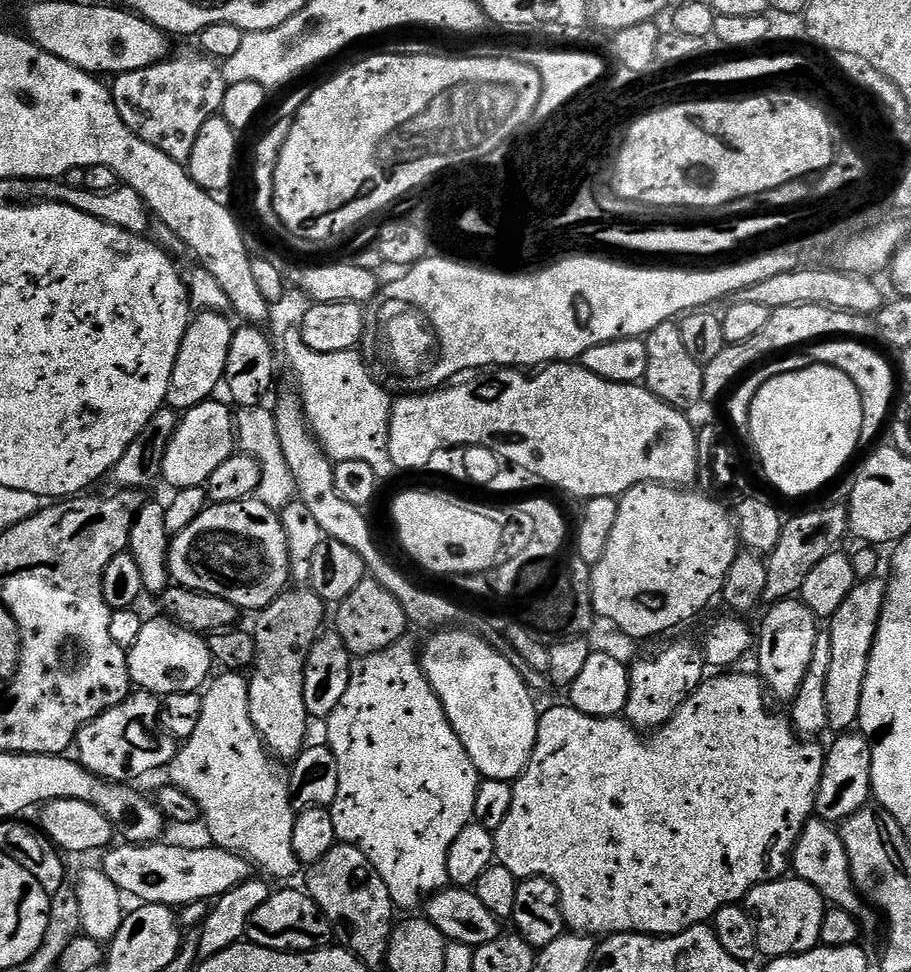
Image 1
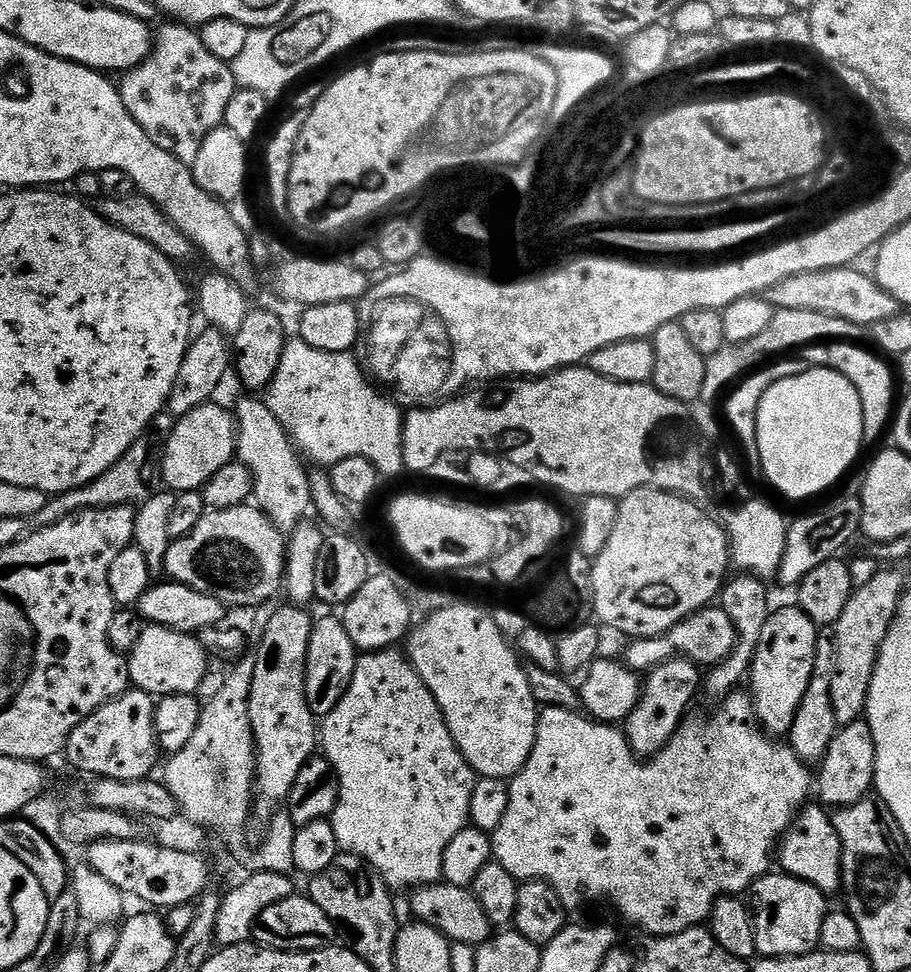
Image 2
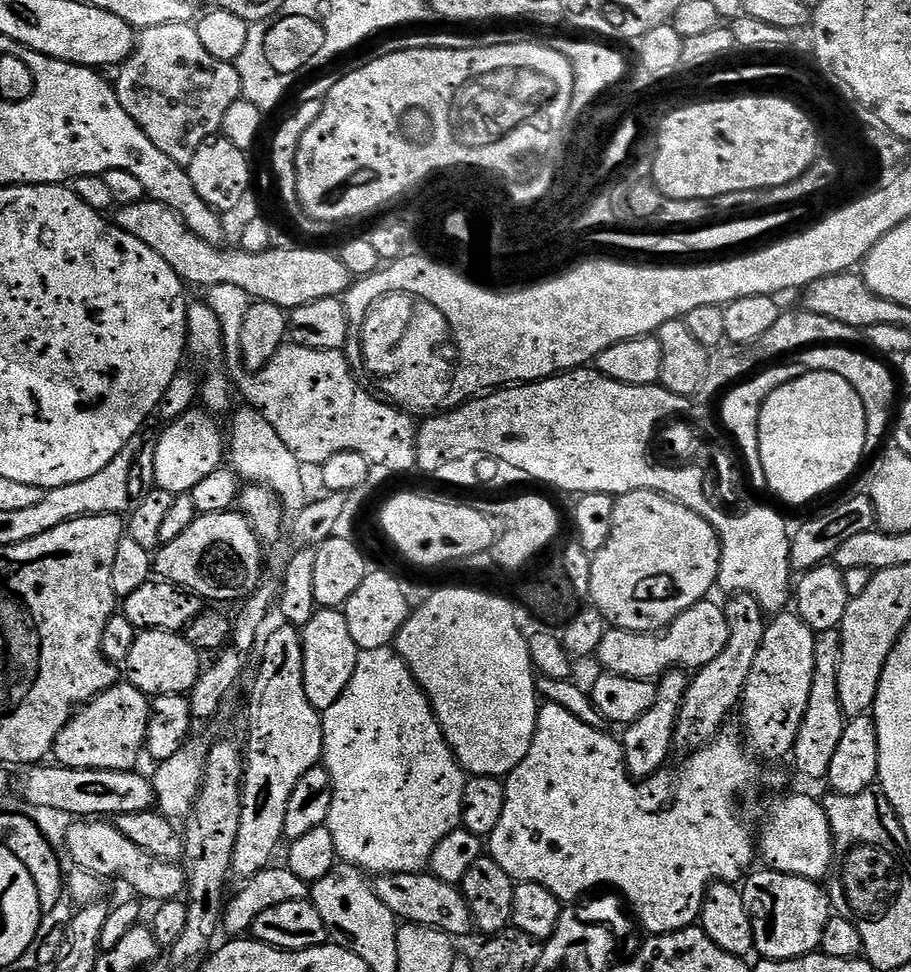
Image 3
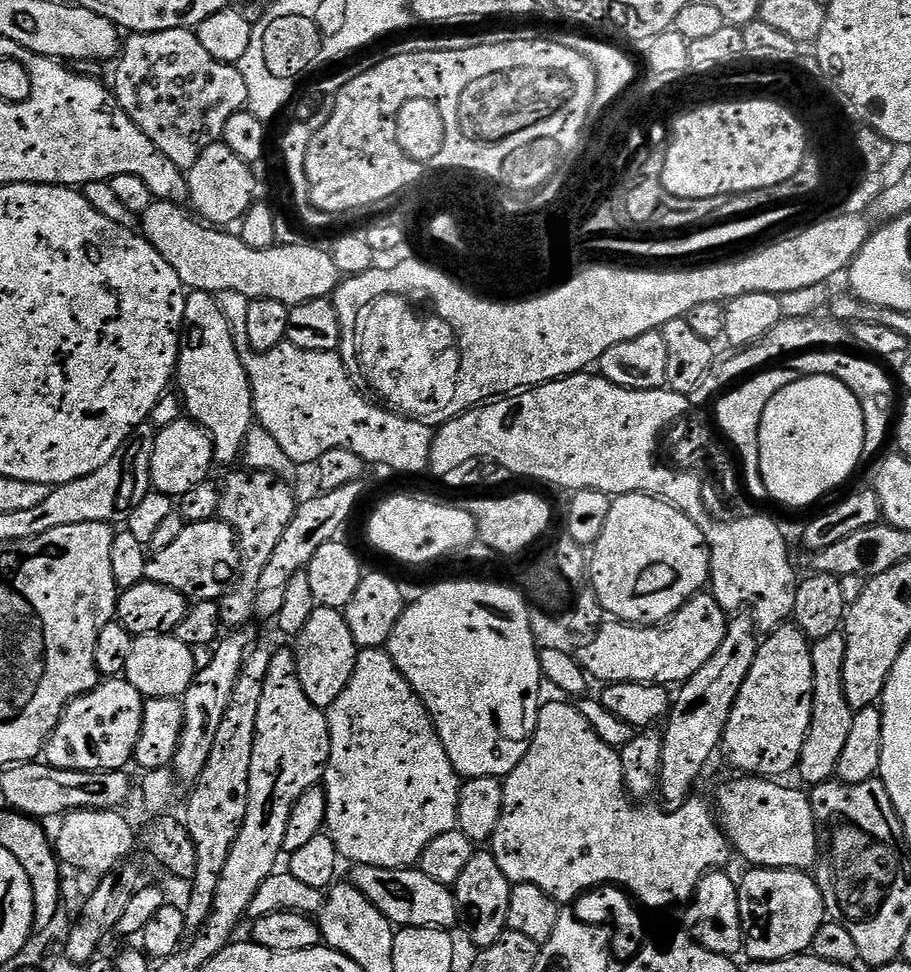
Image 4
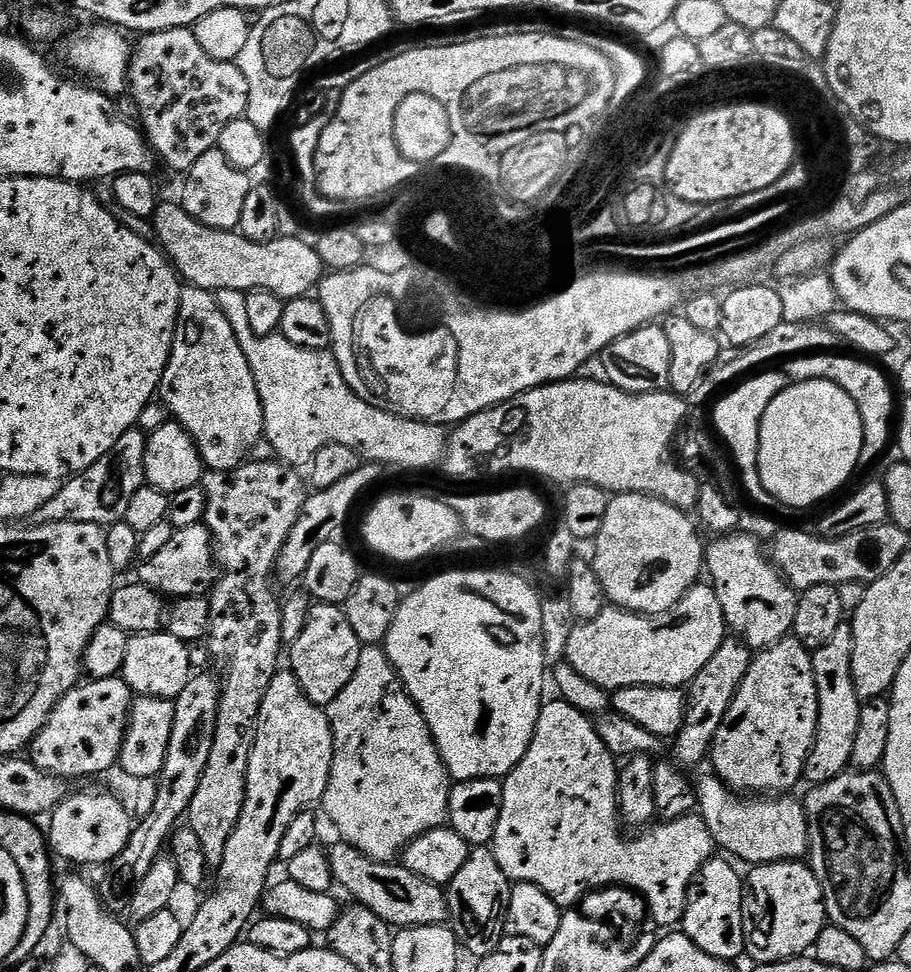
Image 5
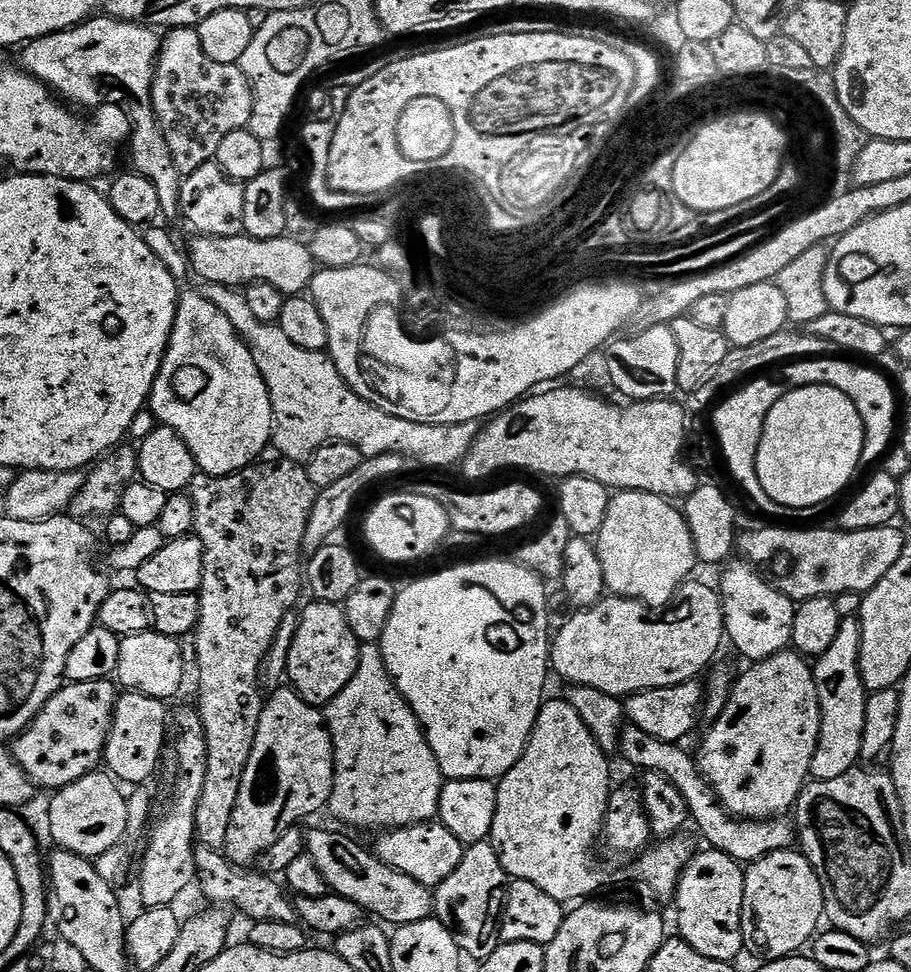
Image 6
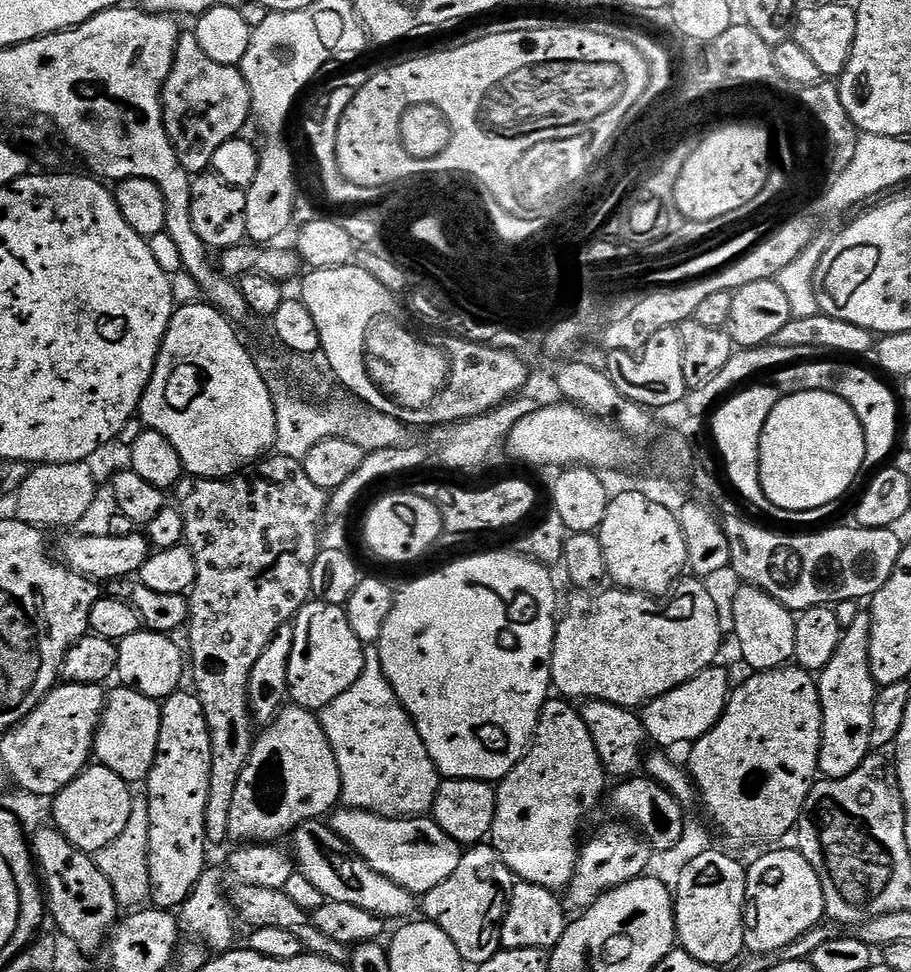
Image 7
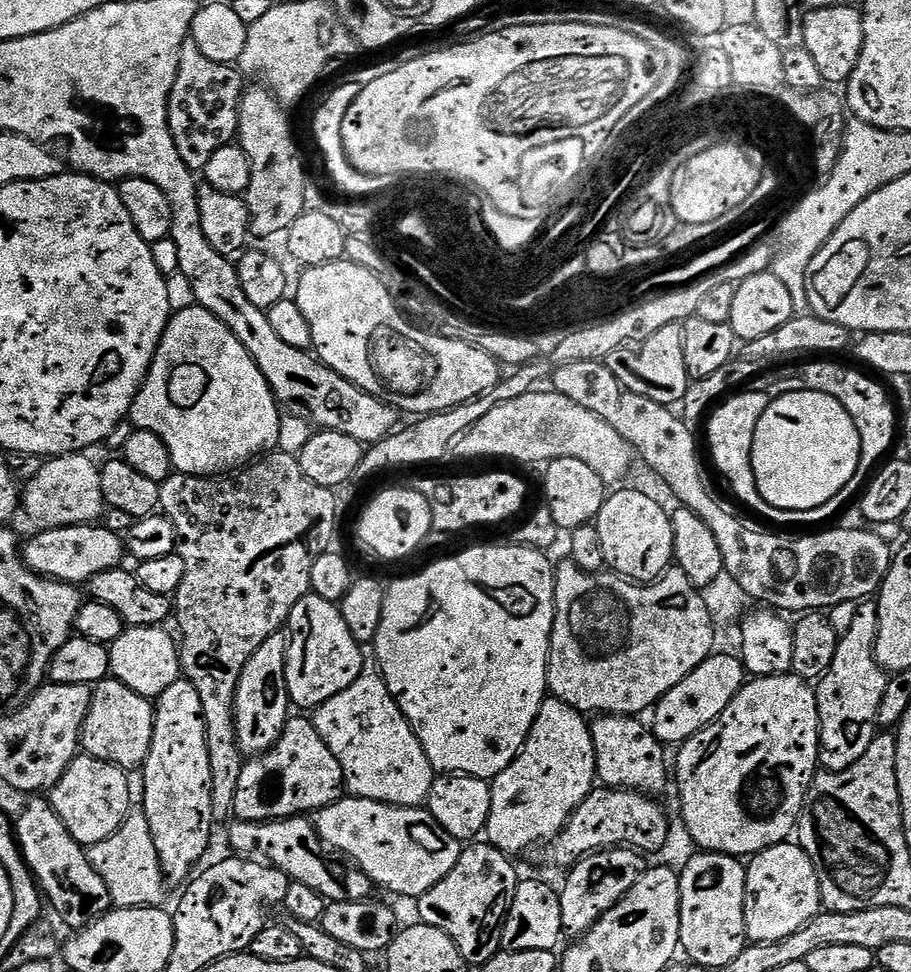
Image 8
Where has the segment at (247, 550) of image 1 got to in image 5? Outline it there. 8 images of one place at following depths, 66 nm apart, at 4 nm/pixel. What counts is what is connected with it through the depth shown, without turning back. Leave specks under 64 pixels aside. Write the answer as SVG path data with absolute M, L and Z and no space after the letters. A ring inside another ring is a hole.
M203 523L173 531L170 542L166 542L166 546L162 546L162 550L154 554L154 558L143 561L139 568L139 583L153 588L165 598L202 596L211 593L218 579L218 565L212 536Z

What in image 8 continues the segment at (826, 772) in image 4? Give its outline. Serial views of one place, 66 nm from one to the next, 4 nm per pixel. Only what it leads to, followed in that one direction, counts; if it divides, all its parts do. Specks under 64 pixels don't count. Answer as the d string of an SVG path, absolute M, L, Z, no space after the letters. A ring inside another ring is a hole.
M857 603L854 610L854 619L850 630L840 636L838 650L834 650L834 662L830 662L830 670L818 681L816 688L816 701L818 702L818 714L820 715L820 762L819 767L825 772L841 772L866 750L870 750L870 742L878 735L878 708L882 706L882 696L886 694L889 673L876 661L876 635L878 634L878 610L875 603Z

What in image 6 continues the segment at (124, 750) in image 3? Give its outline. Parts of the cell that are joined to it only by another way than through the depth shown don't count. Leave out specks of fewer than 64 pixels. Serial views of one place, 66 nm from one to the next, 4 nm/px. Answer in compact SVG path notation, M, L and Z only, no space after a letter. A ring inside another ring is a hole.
M111 679L65 683L48 699L46 706L42 706L28 727L11 741L13 758L26 770L37 789L65 788L101 767L117 695L117 685Z

